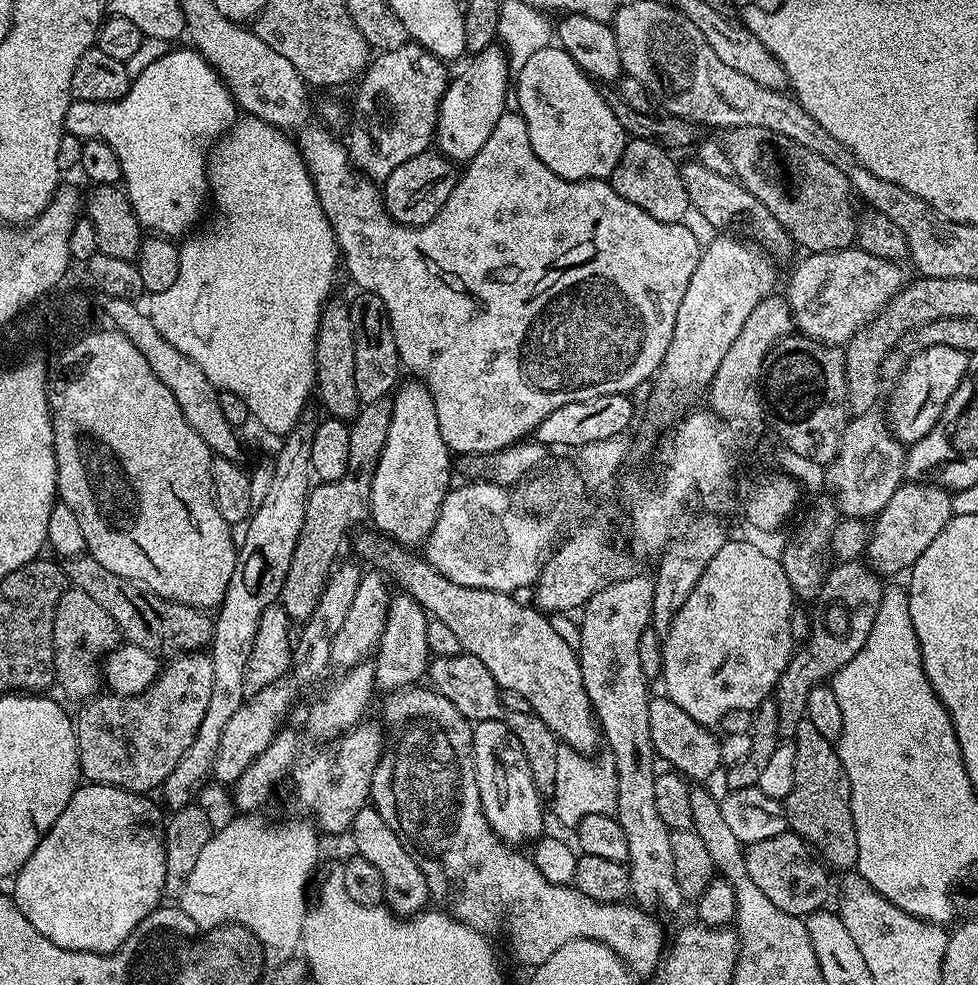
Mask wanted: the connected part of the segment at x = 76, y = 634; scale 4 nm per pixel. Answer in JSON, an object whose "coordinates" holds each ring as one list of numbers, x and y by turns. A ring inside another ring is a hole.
{"coordinates":[[72,586,62,594,54,614,54,650,56,651,56,680,66,691,76,688,76,680,86,691,95,693,102,684,101,661,121,643,120,631,114,618,86,594,86,590]]}

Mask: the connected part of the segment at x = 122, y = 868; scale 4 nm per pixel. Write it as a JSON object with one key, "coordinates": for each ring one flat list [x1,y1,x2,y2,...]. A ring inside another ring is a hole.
{"coordinates":[[85,783,66,802,58,822,38,842,34,854,16,873,10,895,18,910,26,914,30,926,50,942,75,952,115,952,130,934,155,910,161,907,166,882,164,824,161,805,139,792,127,792,113,784]]}

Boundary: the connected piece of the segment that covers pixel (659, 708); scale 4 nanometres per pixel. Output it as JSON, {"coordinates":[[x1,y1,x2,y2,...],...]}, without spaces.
{"coordinates":[[653,695,648,701,650,710,650,734,652,735,652,746,656,749,657,757,669,760,671,767,677,773,685,777,696,779,696,782,704,782,707,776,715,774,722,768,720,758,721,737,715,736,711,727,699,724,682,706,678,706,673,700,669,700,667,695]]}

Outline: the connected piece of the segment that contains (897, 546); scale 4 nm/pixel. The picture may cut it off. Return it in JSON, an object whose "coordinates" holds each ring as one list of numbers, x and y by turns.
{"coordinates":[[917,481,901,483,894,497,890,498,871,525,871,538,866,551,869,567,882,576,905,573,941,533,953,514,952,496,947,489]]}

